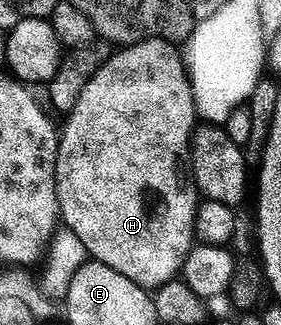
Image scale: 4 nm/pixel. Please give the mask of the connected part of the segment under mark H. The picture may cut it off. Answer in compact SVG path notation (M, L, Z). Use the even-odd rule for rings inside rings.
M167 38L153 40L138 40L136 44L128 44L112 51L105 63L95 71L93 78L85 82L85 90L81 90L81 98L73 106L71 112L66 113L61 131L58 133L59 149L56 154L56 196L59 199L59 215L66 231L77 234L85 246L88 257L100 260L105 266L113 266L117 274L125 274L142 288L154 290L176 279L182 273L183 261L191 253L195 238L195 209L197 207L197 189L189 179L189 149L191 134L197 124L195 99L191 93L191 82L187 79L187 69L184 61L175 53L176 45Z

